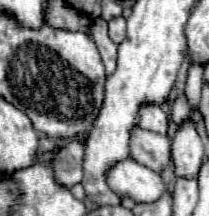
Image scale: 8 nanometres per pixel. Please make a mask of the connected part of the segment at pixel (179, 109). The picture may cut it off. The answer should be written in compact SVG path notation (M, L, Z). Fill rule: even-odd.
M179 96L179 98L175 100L173 108L171 108L171 120L173 120L177 126L181 126L181 124L189 118L189 114L191 114L191 108L189 108L185 96Z

